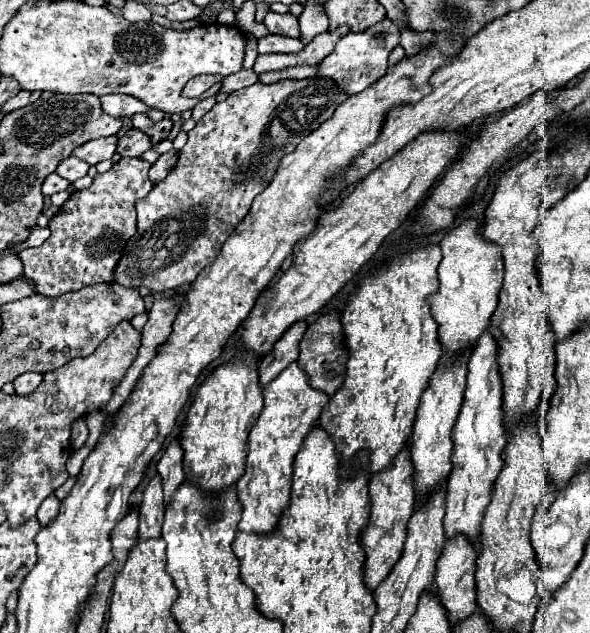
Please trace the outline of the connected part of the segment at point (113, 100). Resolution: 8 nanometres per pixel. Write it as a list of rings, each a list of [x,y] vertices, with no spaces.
[[[109,94],[109,96],[101,96],[101,106],[107,114],[111,116],[121,116],[121,118],[131,118],[139,112],[147,114],[151,120],[163,120],[165,114],[159,110],[149,108],[147,104],[143,104],[141,100],[135,100],[127,94]]]

